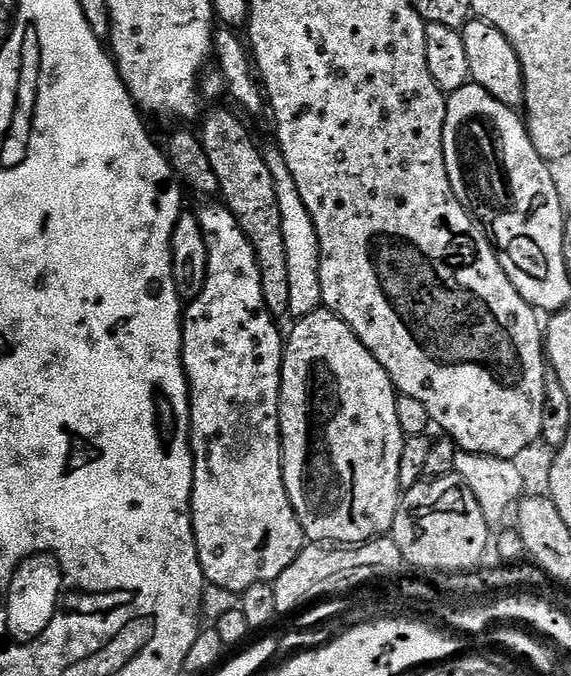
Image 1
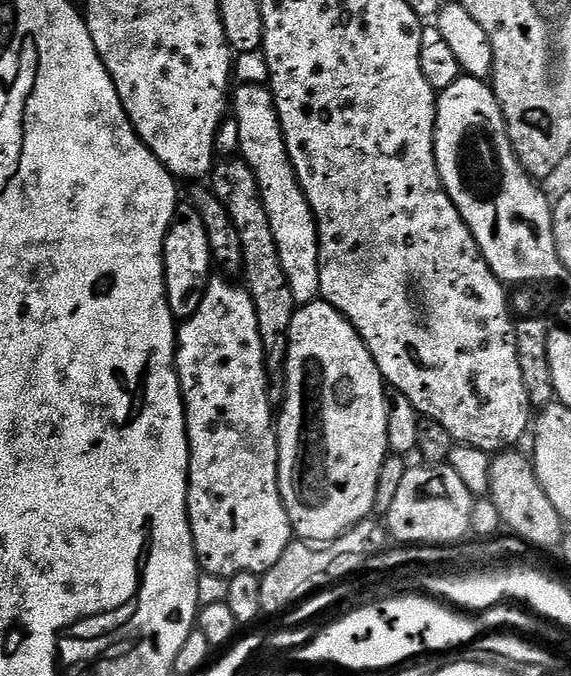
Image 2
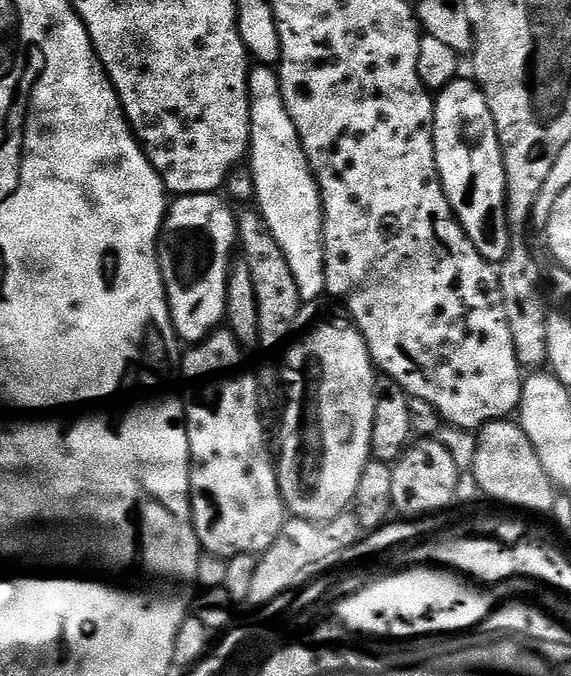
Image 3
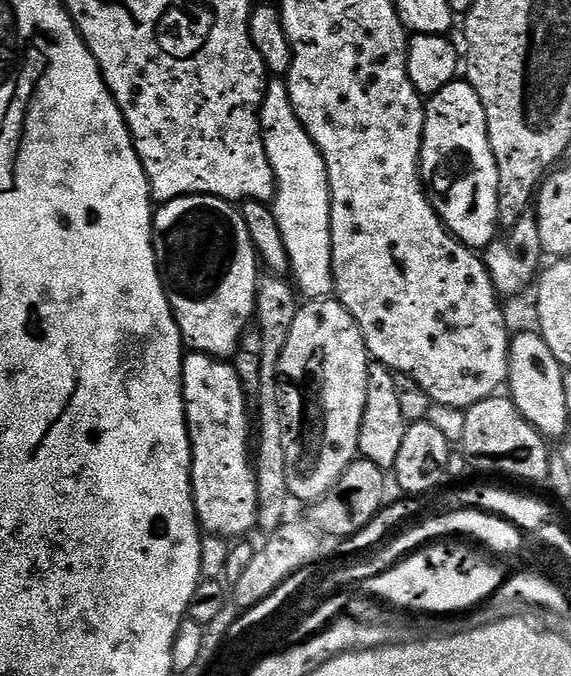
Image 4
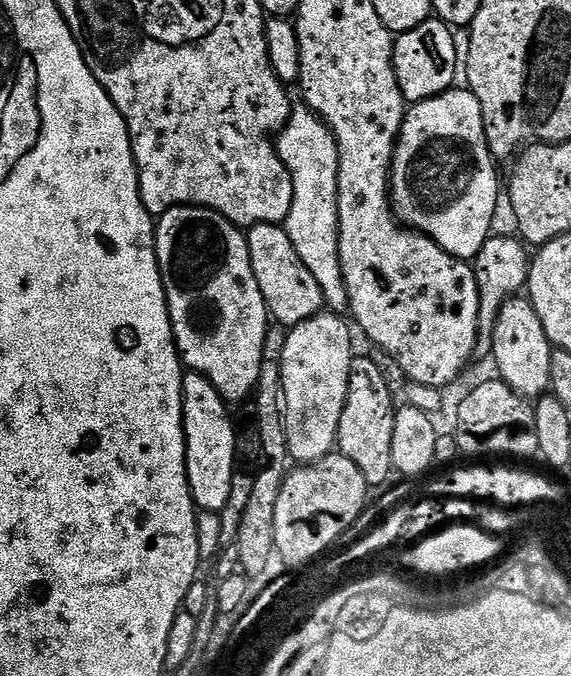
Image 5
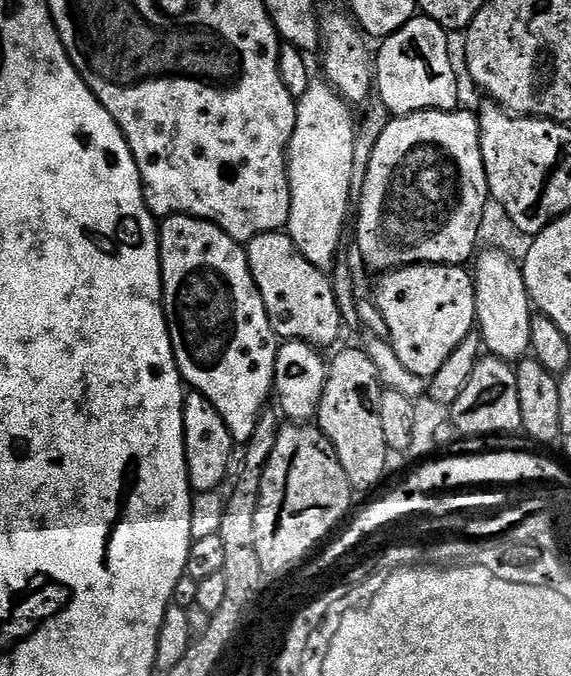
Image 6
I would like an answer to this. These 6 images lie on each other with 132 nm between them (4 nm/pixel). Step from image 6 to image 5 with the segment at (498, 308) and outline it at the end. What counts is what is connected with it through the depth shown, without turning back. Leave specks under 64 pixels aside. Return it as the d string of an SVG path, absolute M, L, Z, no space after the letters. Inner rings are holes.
M513 298L505 302L494 328L492 354L498 360L501 380L525 398L539 398L549 391L550 358L553 343L542 326L542 318L526 298Z

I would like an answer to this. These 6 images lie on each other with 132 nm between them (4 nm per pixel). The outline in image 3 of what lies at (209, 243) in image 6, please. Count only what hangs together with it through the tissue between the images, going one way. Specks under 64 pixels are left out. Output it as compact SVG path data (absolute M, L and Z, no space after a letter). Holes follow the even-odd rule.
M214 192L176 196L173 201L173 204L171 201L167 205L164 224L160 228L158 245L160 273L164 279L164 293L168 296L168 309L172 315L172 324L176 328L177 337L181 341L199 342L217 331L226 320L224 311L226 310L228 270L232 267L234 253L238 248L236 212L223 195Z

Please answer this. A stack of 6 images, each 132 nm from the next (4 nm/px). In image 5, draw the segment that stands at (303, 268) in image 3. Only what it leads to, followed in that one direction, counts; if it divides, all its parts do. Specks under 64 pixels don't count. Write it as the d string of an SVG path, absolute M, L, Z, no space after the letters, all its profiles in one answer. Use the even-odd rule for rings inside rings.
M303 102L293 103L288 123L275 137L276 152L282 158L294 182L294 202L282 227L287 232L298 258L306 262L306 270L314 274L322 286L322 298L327 311L344 314L349 311L348 291L342 278L338 238L338 146L334 134L316 113Z

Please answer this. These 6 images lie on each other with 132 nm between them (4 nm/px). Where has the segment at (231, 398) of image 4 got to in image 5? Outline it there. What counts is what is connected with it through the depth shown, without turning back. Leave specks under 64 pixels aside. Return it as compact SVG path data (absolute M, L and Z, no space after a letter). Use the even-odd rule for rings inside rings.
M189 371L182 386L182 410L184 411L184 461L188 467L188 488L197 509L206 512L223 513L232 496L232 476L236 472L236 429L230 408L218 394L218 390L204 376Z

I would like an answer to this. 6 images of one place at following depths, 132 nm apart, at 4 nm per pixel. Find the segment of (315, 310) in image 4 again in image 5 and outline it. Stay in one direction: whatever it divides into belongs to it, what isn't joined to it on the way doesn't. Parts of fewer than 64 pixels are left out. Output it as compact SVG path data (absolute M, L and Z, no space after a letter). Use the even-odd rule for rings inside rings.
M321 310L314 318L287 329L280 359L280 391L288 455L293 461L320 460L333 451L336 443L354 359L353 329L344 319L343 315Z

